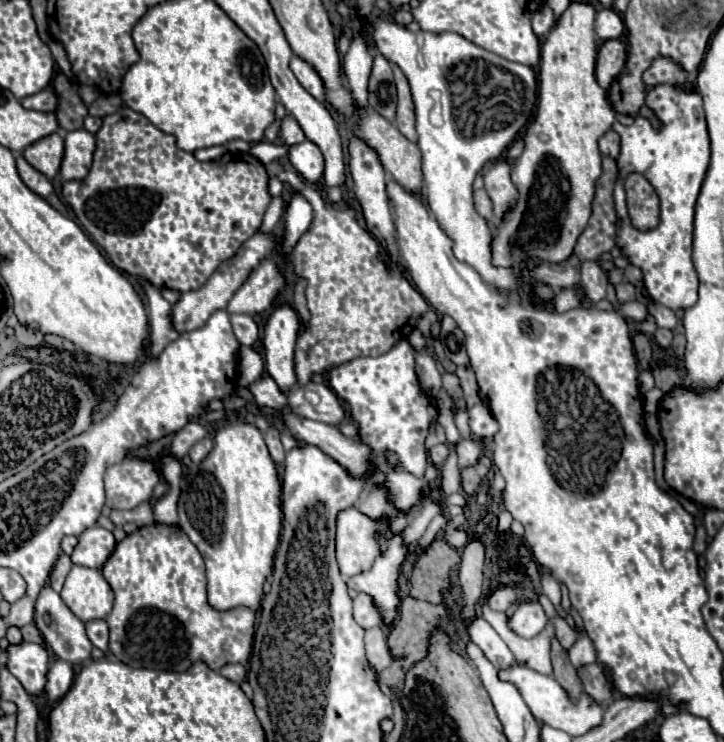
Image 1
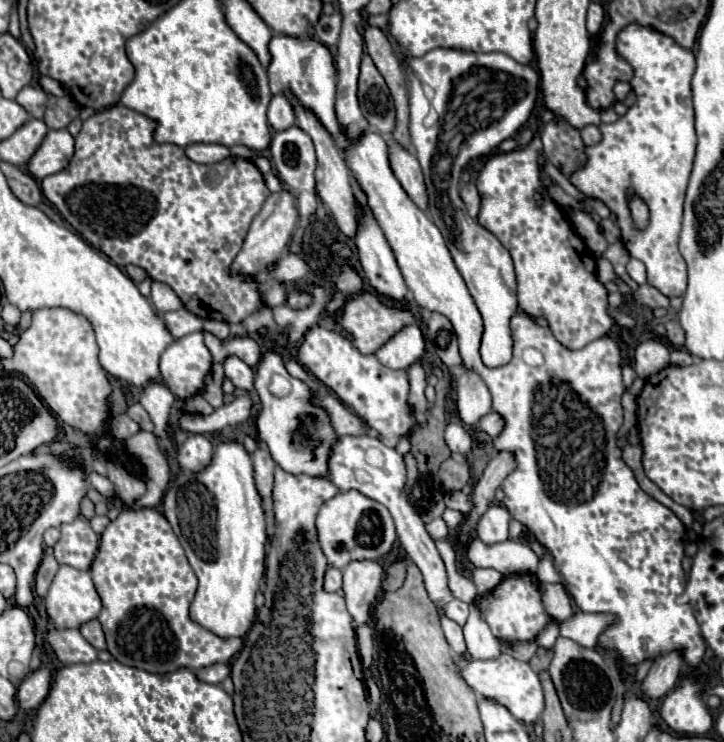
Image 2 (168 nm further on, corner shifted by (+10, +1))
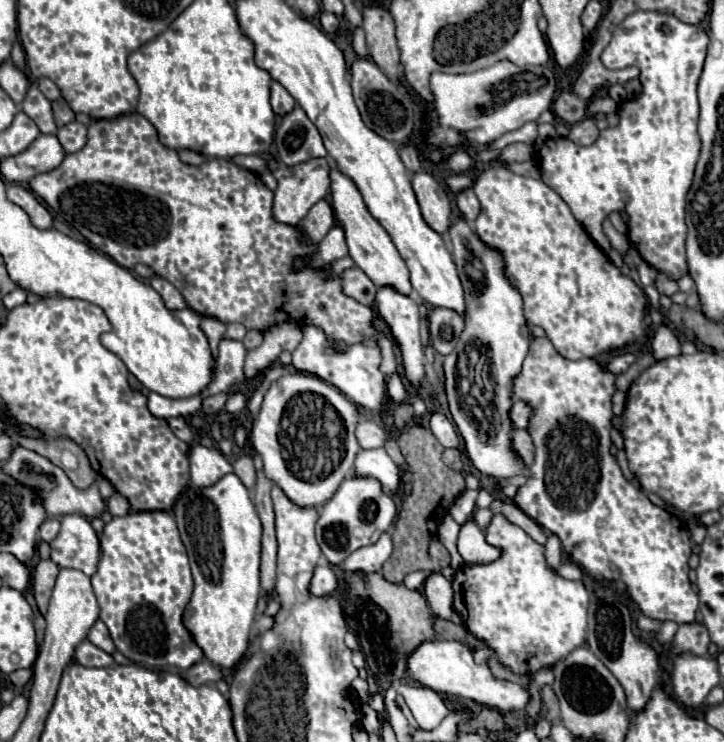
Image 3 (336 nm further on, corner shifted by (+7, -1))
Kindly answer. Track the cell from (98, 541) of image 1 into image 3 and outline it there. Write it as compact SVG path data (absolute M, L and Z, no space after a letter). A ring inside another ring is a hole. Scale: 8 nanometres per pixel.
M79 513L63 515L61 531L51 541L51 559L59 567L71 567L83 571L85 575L93 575L99 555L99 537L91 523Z

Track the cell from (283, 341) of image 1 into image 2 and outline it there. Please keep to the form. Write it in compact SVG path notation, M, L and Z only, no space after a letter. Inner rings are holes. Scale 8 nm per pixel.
M268 351L256 369L254 389L260 397L260 411L256 417L258 439L266 443L268 453L272 453L276 465L290 475L328 477L328 457L332 453L332 445L338 441L338 435L332 429L328 413L314 405L312 399L316 397L316 391L310 387L310 383L290 377L282 363L282 357L276 351ZM276 375L284 377L290 383L290 393L284 397L278 397L270 391L272 379Z

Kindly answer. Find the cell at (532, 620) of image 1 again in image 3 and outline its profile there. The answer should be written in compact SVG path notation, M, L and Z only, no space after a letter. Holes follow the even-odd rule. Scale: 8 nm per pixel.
M495 515L485 533L487 543L501 547L503 555L489 565L465 565L453 579L455 611L465 619L465 627L479 639L485 639L497 659L517 675L531 675L543 667L553 667L567 651L585 643L589 597L583 581L567 581L547 569L543 545L535 543L523 529L509 523L503 515Z

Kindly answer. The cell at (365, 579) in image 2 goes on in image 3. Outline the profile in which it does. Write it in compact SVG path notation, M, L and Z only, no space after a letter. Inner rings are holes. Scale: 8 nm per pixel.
M389 533L387 535L381 535L379 543L371 545L371 547L361 547L359 551L351 553L345 561L343 561L343 571L349 571L349 573L377 573L381 571L383 563L391 557L391 551L393 551L393 545L391 545L391 537Z

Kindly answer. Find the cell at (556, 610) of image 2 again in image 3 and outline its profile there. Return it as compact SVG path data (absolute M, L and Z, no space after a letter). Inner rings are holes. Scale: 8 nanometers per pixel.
M567 561L567 563L563 563L561 567L559 567L559 571L557 571L563 579L581 579L583 577L583 571L581 571L581 567L579 565L575 565L575 563L571 563L571 561Z

